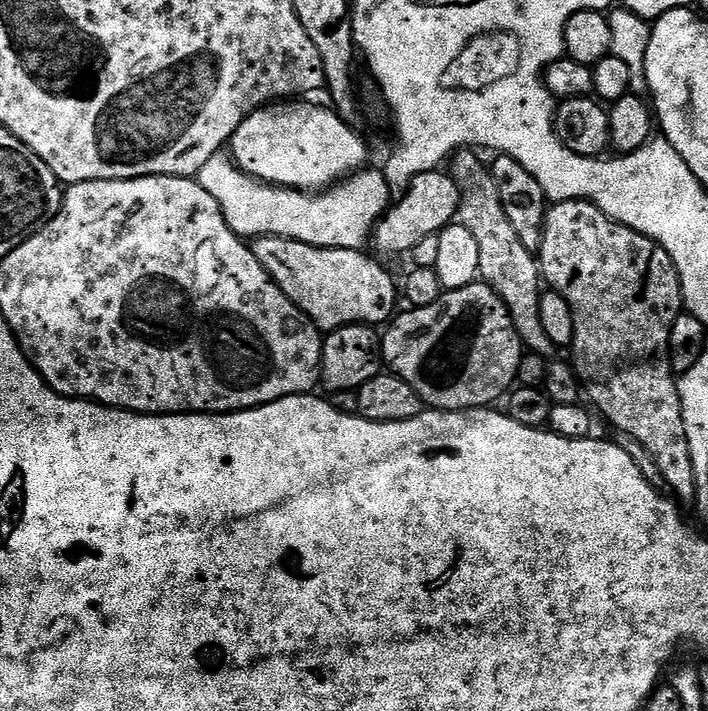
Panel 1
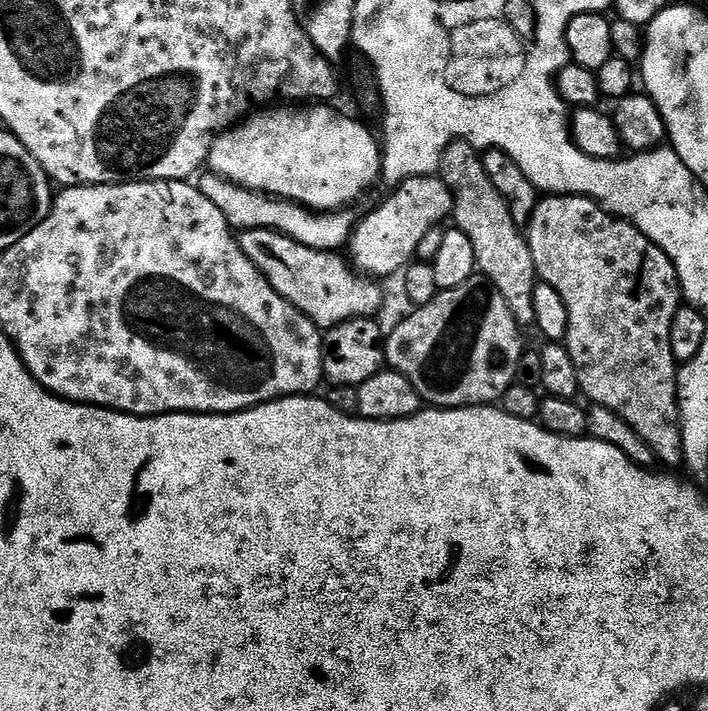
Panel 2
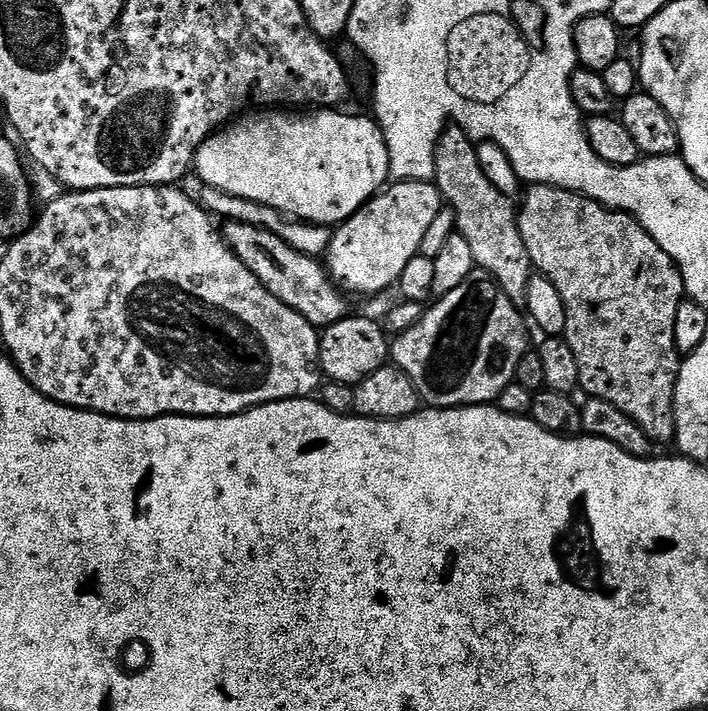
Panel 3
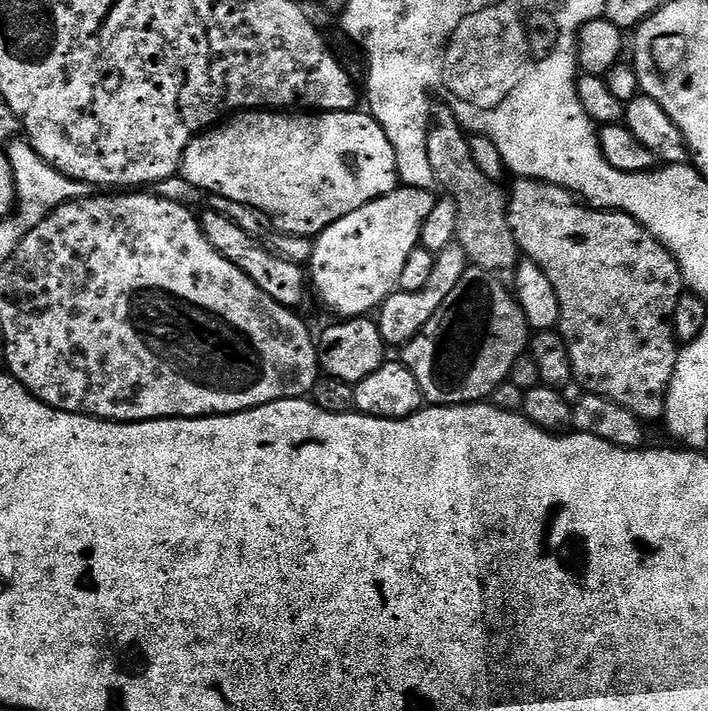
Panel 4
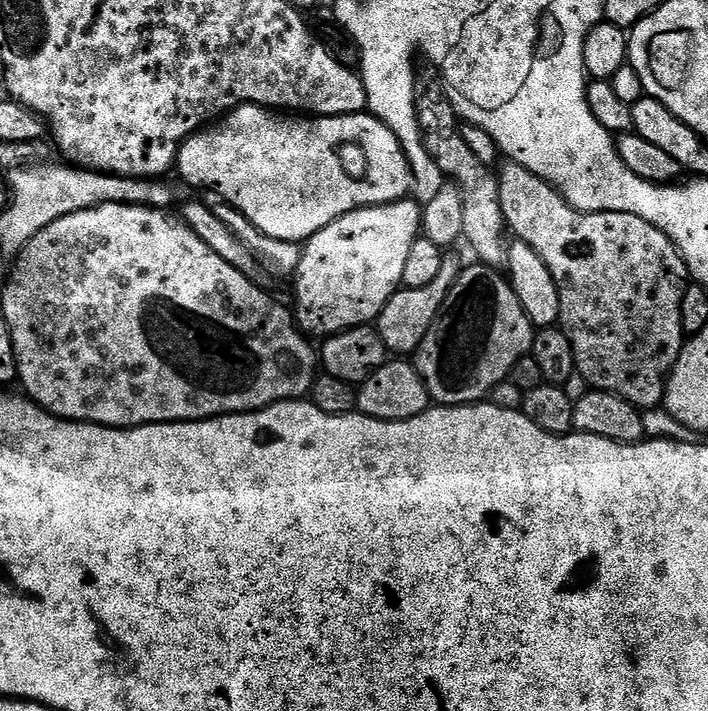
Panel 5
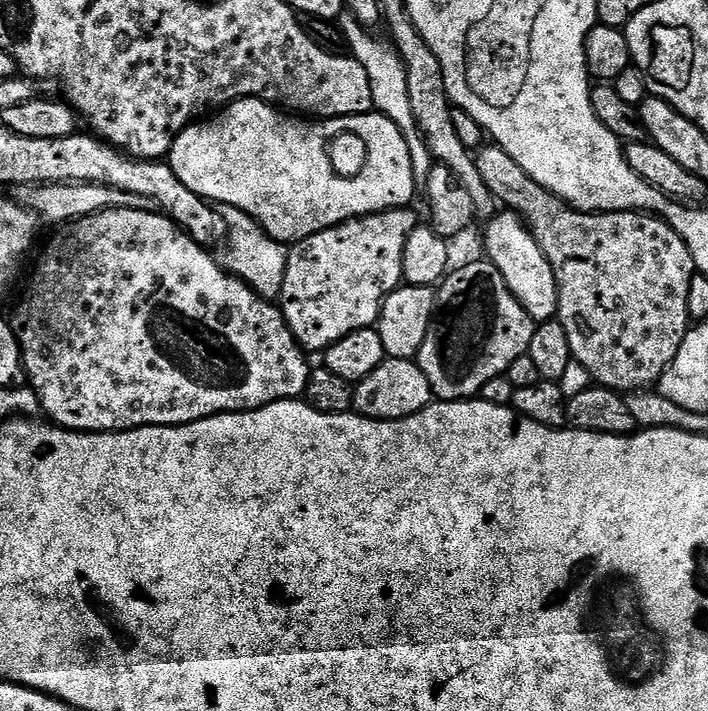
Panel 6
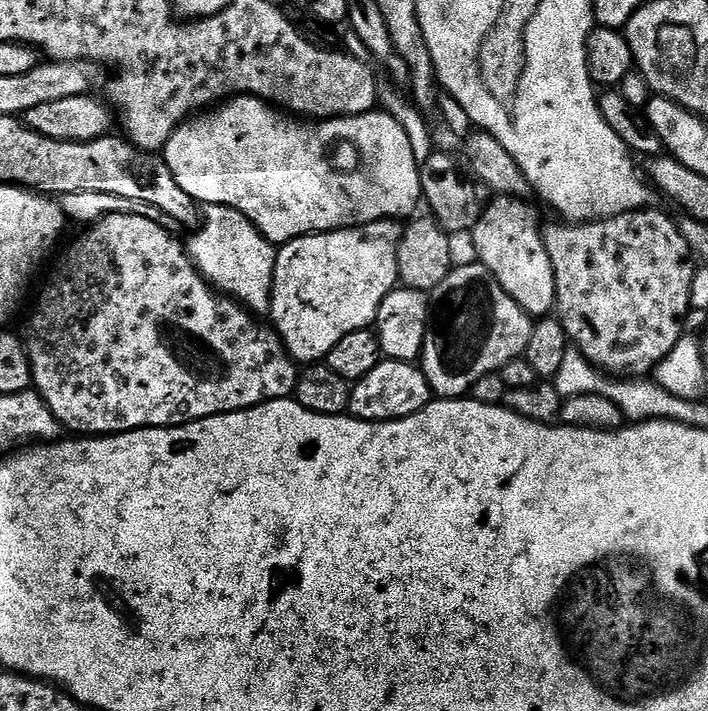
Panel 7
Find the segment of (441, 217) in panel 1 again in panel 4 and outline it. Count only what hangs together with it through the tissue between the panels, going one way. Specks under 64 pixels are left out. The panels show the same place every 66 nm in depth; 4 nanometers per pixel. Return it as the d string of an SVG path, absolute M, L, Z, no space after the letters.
M397 186L393 192L386 194L382 198L378 198L374 202L370 202L366 206L362 206L358 210L354 210L350 214L346 214L346 218L338 218L338 222L332 225L315 237L312 246L312 259L307 261L306 268L310 273L310 284L314 289L314 296L321 300L336 318L364 318L369 314L375 313L381 304L389 295L397 291L400 287L400 279L402 278L402 266L406 266L406 258L410 258L412 251L418 247L420 243L420 235L422 234L422 222L426 222L426 218L430 215L430 210L434 210L437 202L435 195L427 188L406 188Z

